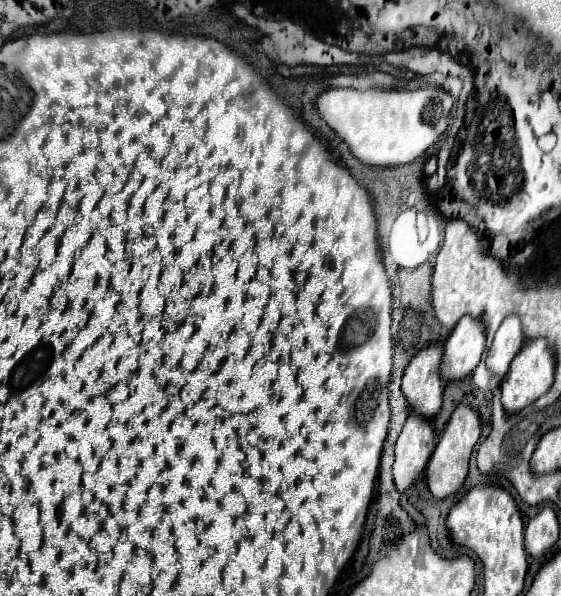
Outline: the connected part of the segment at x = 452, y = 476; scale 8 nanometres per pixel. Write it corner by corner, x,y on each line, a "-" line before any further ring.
458,405
454,409
450,421
446,423
444,433
440,435
440,441
438,441
434,453
428,461
428,467
426,467
426,483
428,483
430,493
436,499
444,499
444,497
456,493
462,487
462,483
466,479
466,473
468,473
468,461
470,461
472,449
474,449
478,439
480,439
478,413
470,405

